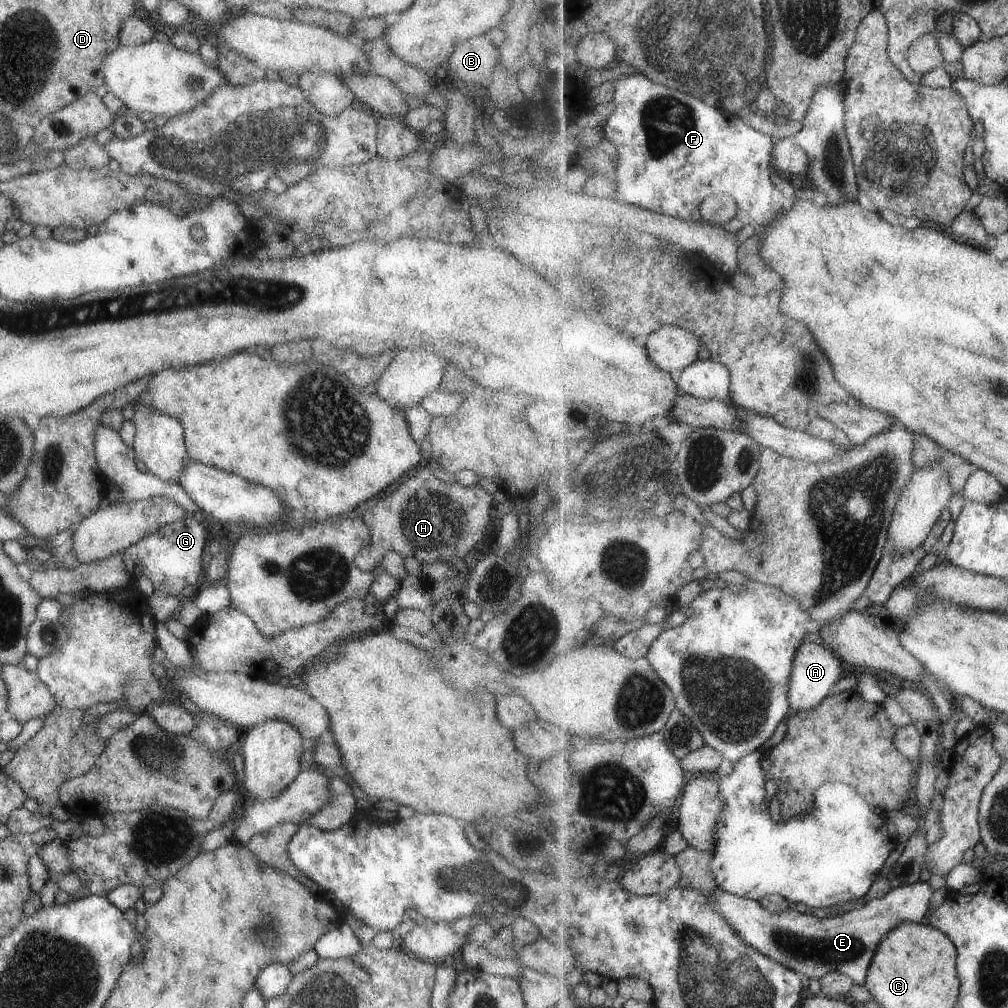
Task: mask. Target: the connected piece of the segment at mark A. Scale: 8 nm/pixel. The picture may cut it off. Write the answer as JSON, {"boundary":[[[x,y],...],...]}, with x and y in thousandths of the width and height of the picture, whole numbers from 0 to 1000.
{"boundary":[[[798,636],[791,645],[785,675],[783,675],[783,698],[786,706],[811,703],[822,691],[826,681],[832,679],[838,671],[836,657],[824,647],[824,644],[818,645],[816,638],[807,639]]]}

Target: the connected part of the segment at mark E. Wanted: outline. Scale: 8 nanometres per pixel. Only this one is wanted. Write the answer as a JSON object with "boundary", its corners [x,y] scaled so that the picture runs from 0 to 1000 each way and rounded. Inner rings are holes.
{"boundary":[[[910,875],[901,880],[892,880],[884,882],[874,891],[859,894],[853,901],[846,902],[842,905],[832,906],[830,909],[824,907],[820,911],[811,911],[805,907],[795,907],[791,903],[781,901],[779,905],[765,906],[760,903],[753,894],[749,892],[741,892],[735,889],[729,889],[715,882],[706,886],[709,889],[709,905],[717,907],[721,911],[721,915],[728,920],[728,923],[737,931],[737,935],[741,935],[743,938],[747,938],[752,944],[757,944],[760,948],[775,954],[777,958],[792,963],[803,971],[814,971],[822,964],[834,964],[842,968],[849,976],[858,978],[860,966],[870,944],[874,933],[884,923],[892,921],[898,915],[912,916],[922,905],[924,901],[924,891],[928,887],[928,881],[922,875]]]}

